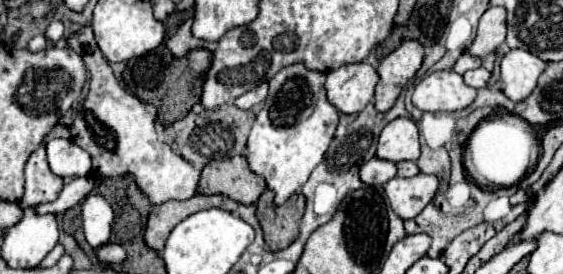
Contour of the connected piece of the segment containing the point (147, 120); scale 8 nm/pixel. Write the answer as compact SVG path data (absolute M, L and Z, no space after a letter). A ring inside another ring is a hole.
M80 27L64 41L72 51L82 53L82 59L90 71L90 91L74 123L70 125L70 133L72 141L92 157L92 171L98 171L104 177L128 173L134 175L138 187L142 187L142 193L148 195L152 205L194 197L198 193L200 169L196 169L180 153L172 151L168 143L158 139L154 115L136 95L124 91L124 87L118 83L108 59L94 41L92 27Z

